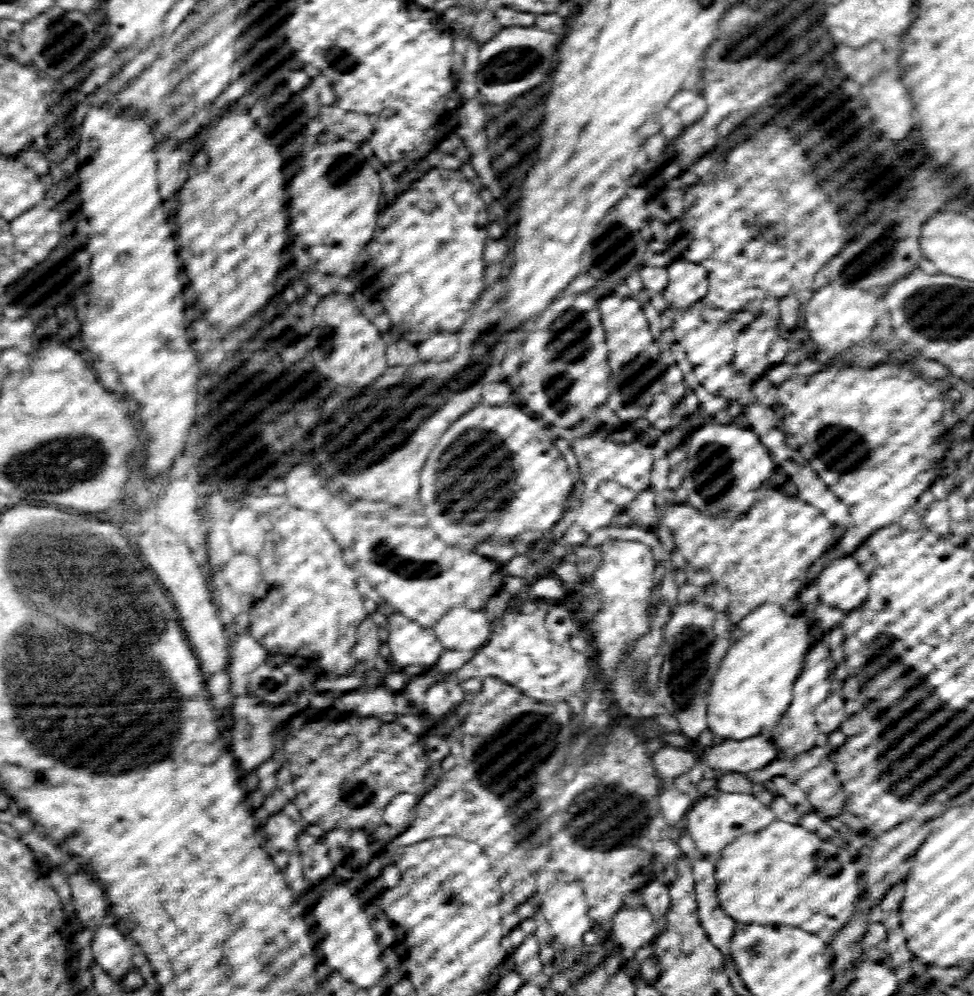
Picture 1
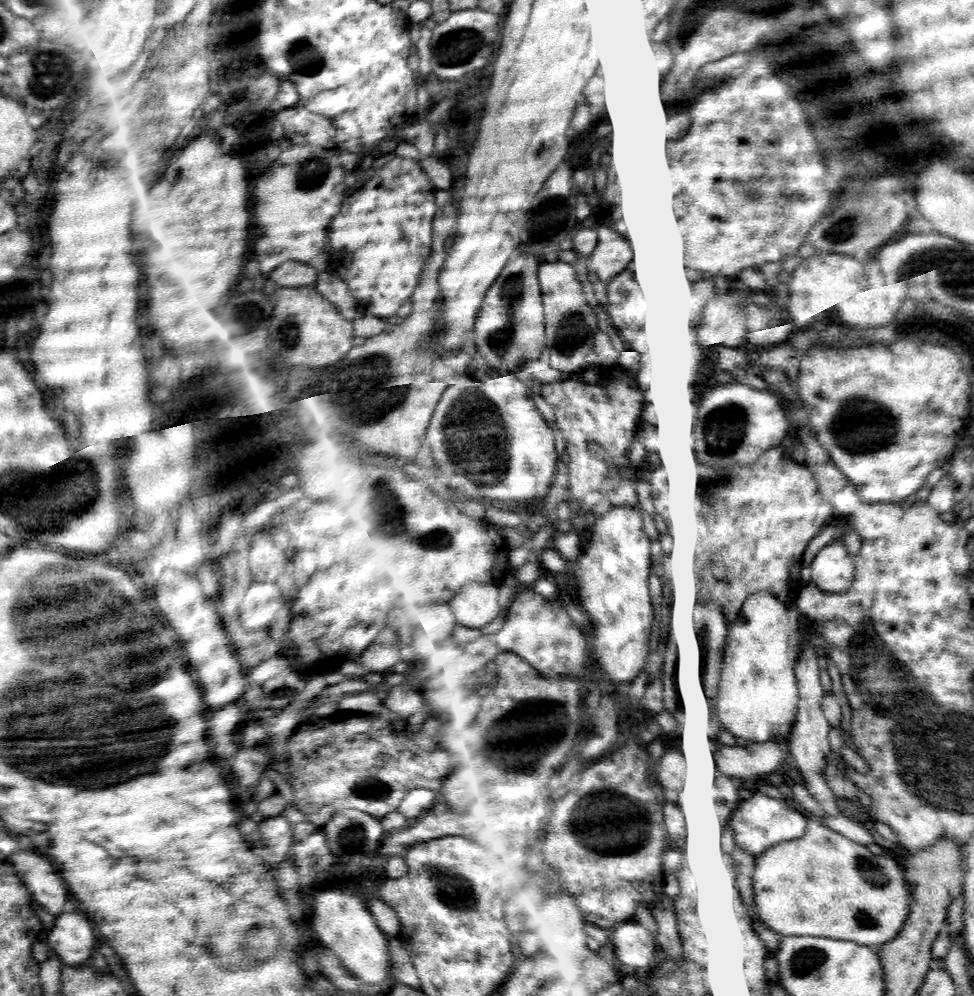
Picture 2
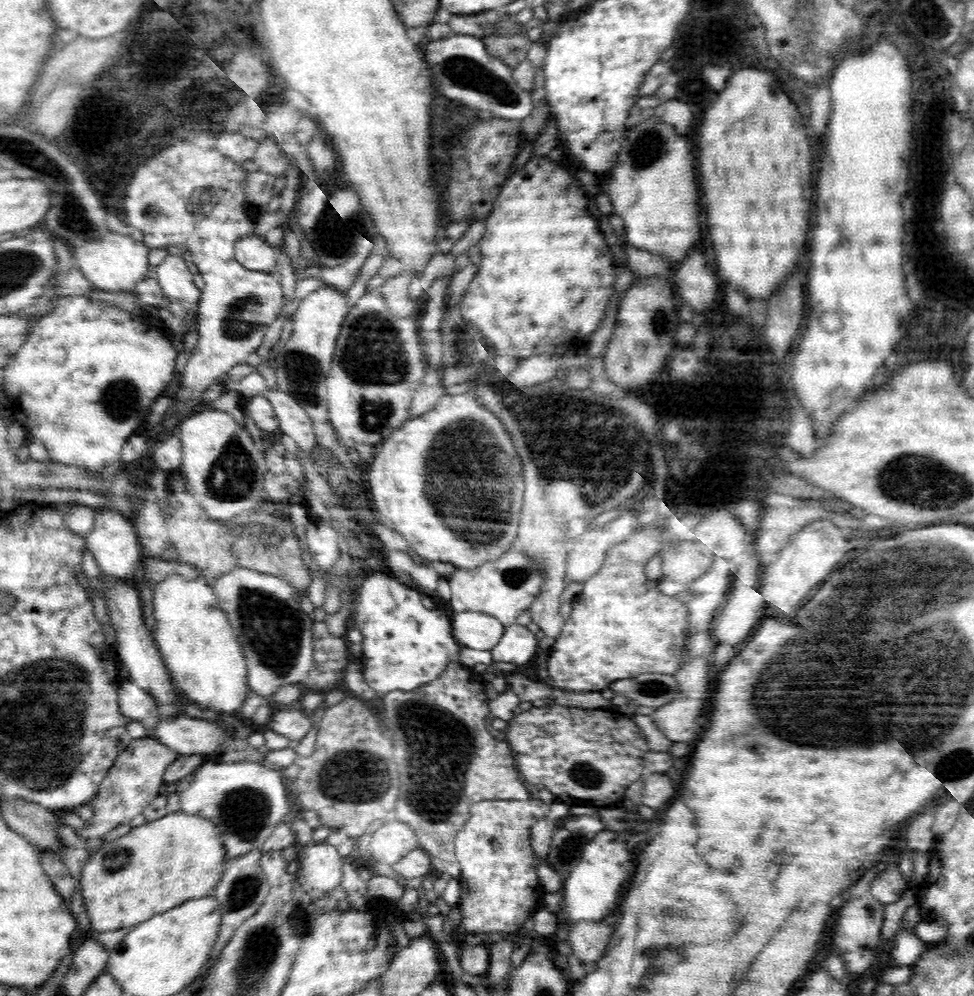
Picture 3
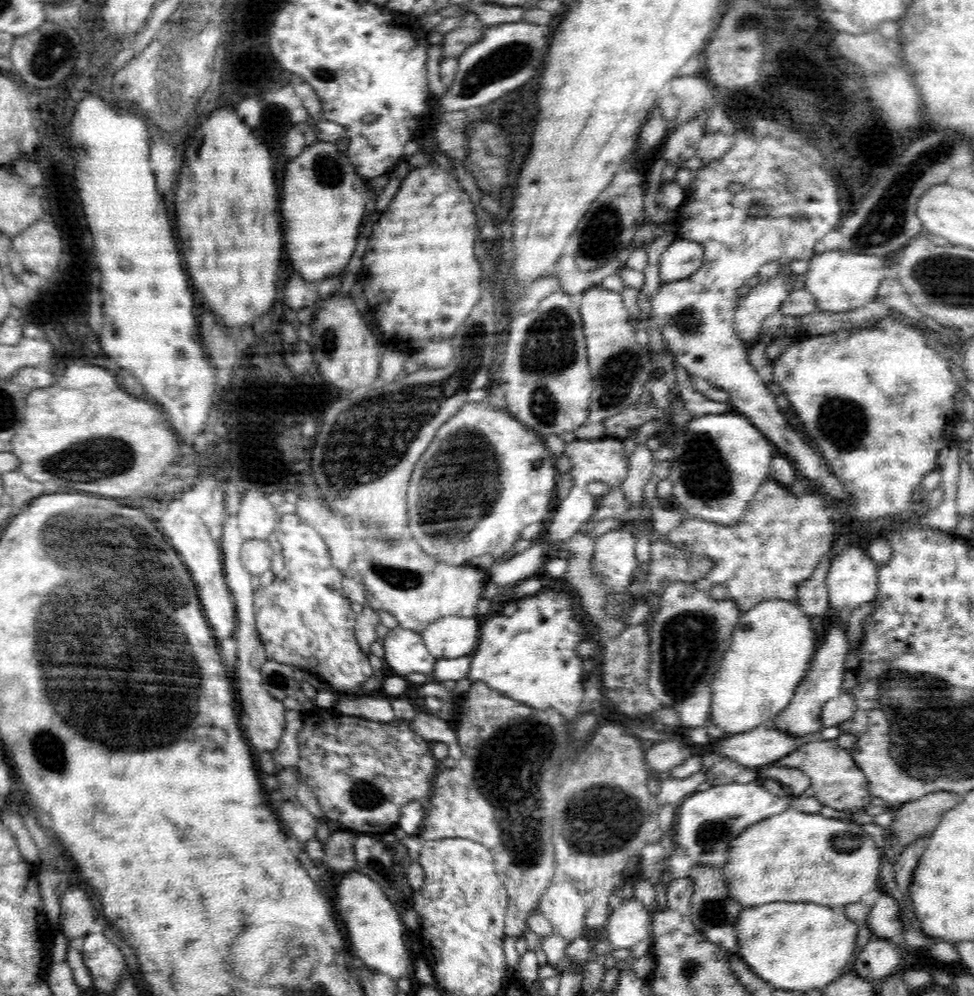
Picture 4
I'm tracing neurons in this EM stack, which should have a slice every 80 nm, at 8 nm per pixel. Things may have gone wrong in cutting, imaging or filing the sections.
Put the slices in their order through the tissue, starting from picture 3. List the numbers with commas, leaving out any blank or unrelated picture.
3, 4, 1, 2

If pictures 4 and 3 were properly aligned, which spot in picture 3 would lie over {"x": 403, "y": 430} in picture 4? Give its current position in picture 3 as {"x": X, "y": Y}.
{"x": 534, "y": 423}

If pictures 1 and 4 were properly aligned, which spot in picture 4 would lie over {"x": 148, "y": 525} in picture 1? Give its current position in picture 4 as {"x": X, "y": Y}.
{"x": 169, "y": 514}

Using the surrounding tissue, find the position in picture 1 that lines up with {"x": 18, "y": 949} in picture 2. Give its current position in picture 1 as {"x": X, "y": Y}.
{"x": 55, "y": 958}

